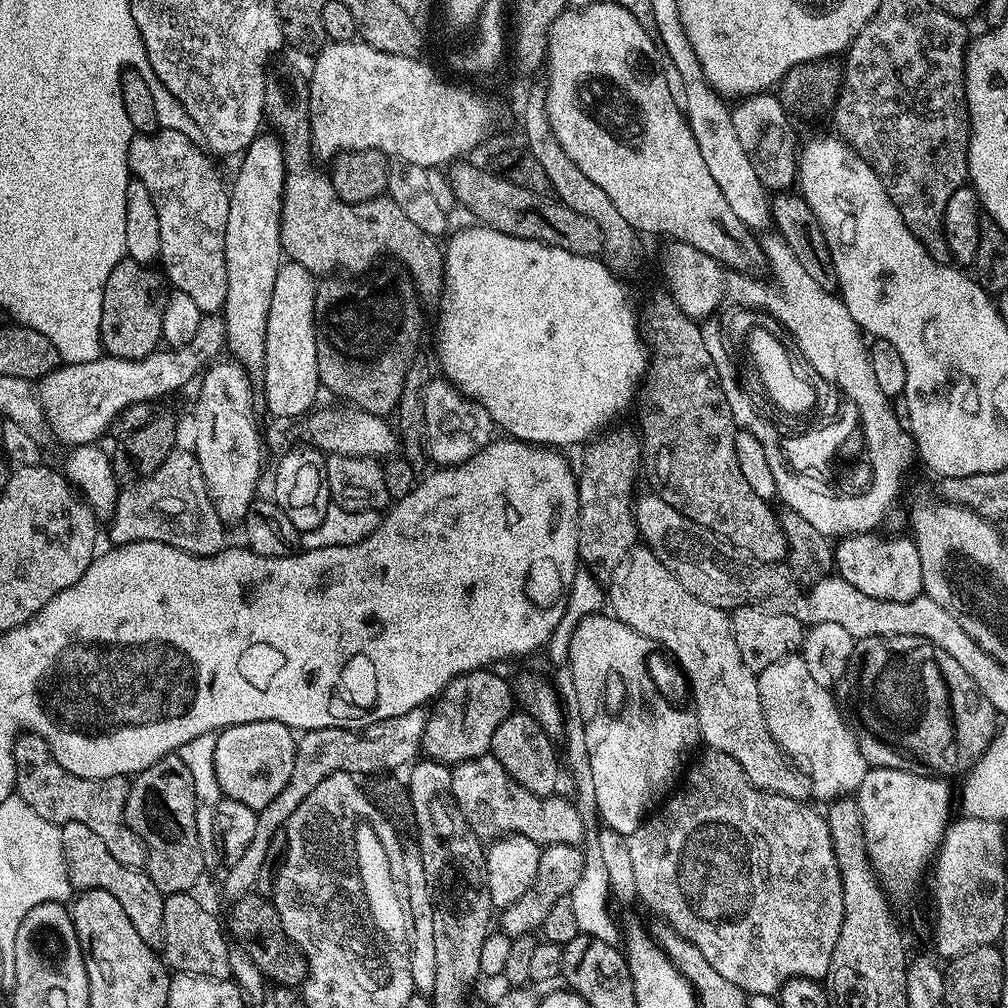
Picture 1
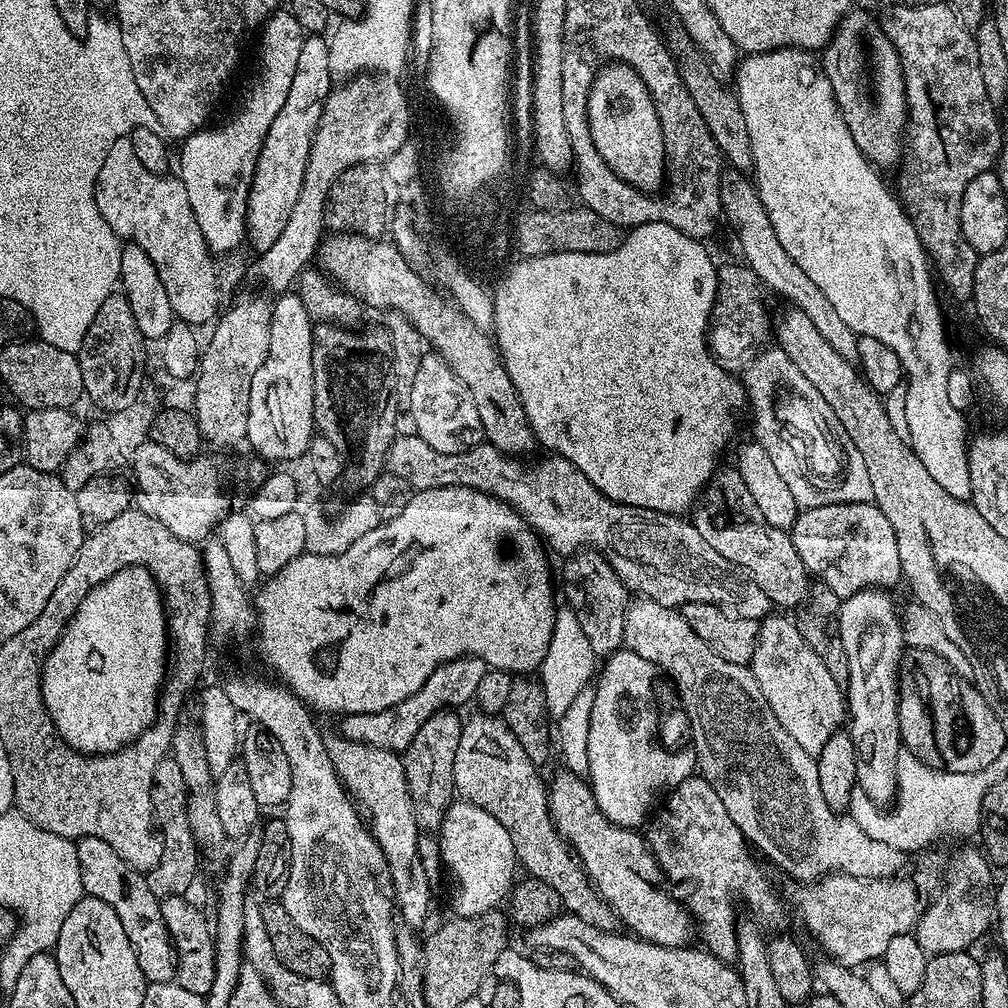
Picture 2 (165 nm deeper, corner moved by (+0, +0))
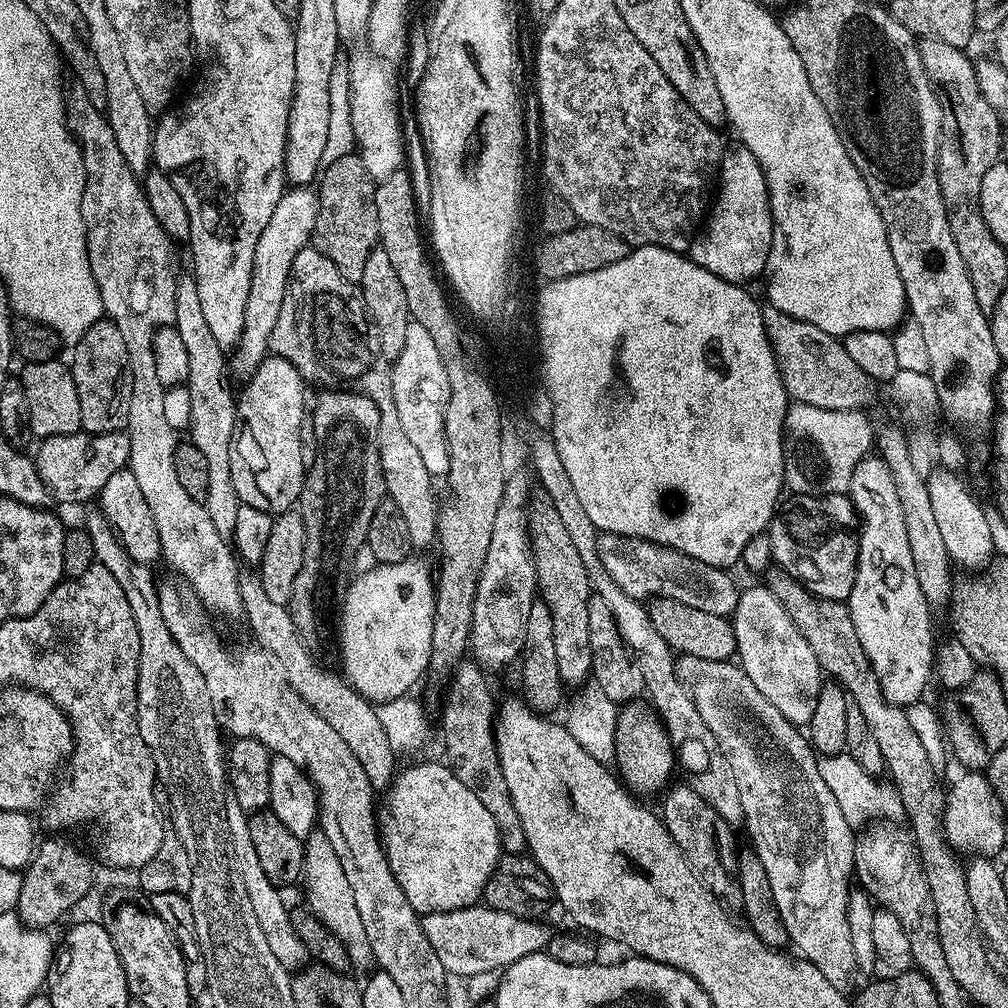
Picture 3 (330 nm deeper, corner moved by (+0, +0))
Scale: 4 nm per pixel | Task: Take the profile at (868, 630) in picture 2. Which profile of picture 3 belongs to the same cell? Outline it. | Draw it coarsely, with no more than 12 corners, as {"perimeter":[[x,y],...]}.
{"perimeter":[[890,466],[847,497],[858,562],[846,601],[890,704],[934,676],[932,618]]}

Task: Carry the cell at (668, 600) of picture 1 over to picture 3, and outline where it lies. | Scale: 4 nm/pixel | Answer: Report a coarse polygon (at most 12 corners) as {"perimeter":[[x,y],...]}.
{"perimeter":[[739,663],[676,673],[789,945],[847,993],[857,833]]}

